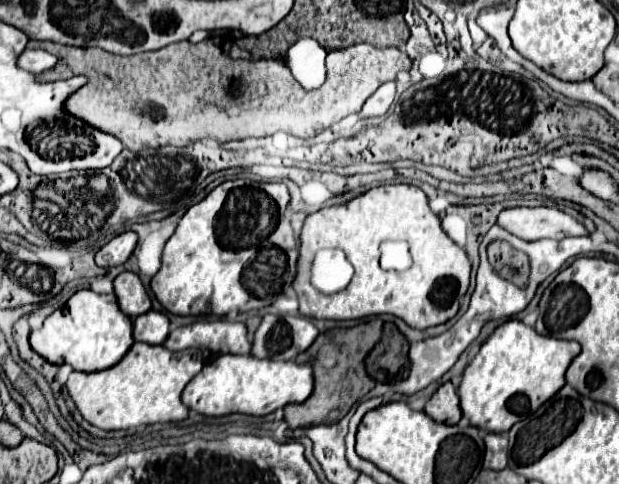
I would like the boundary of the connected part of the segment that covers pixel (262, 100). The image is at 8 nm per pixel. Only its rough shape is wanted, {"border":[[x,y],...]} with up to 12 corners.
{"border":[[214,37],[130,57],[28,41],[86,75],[66,113],[134,153],[314,137],[410,71],[330,51],[304,91],[282,59]]}

